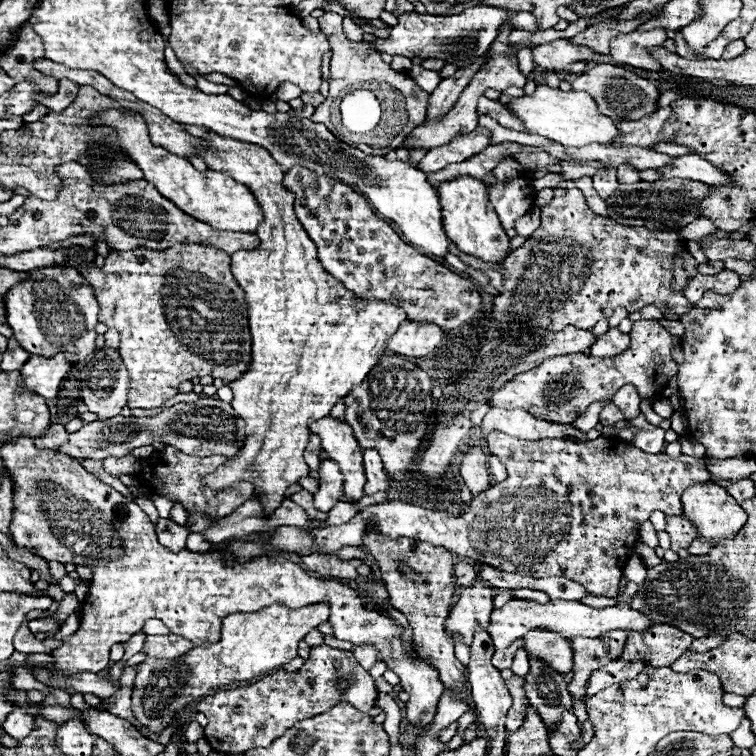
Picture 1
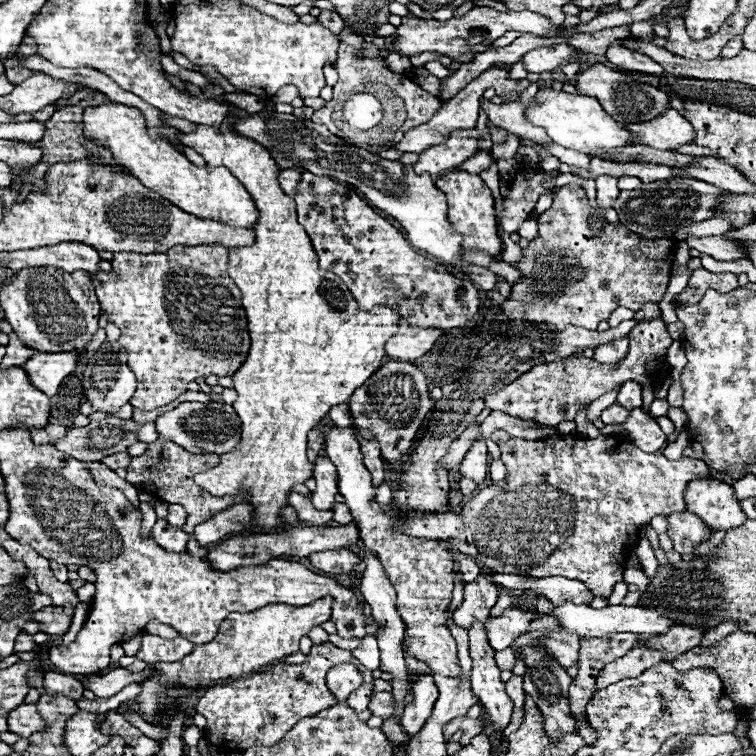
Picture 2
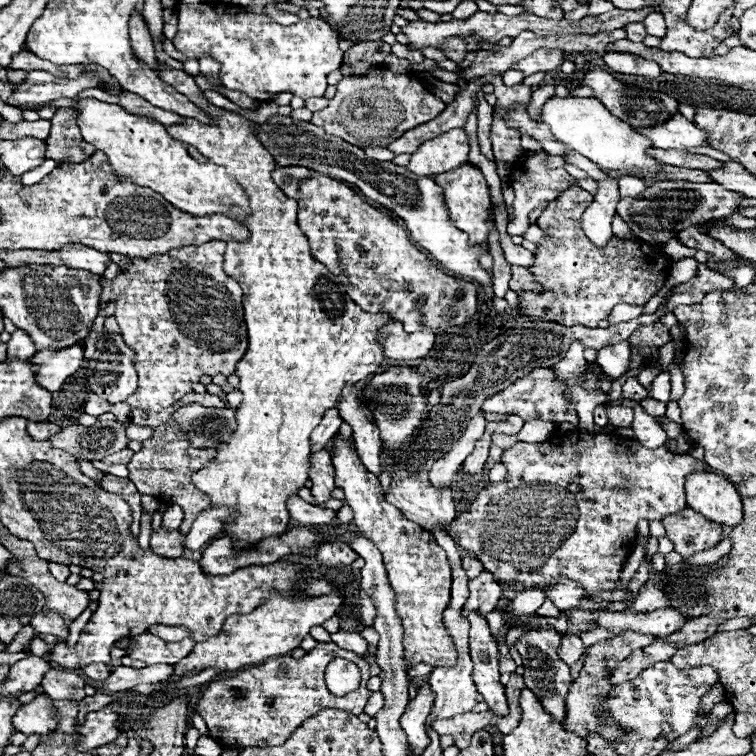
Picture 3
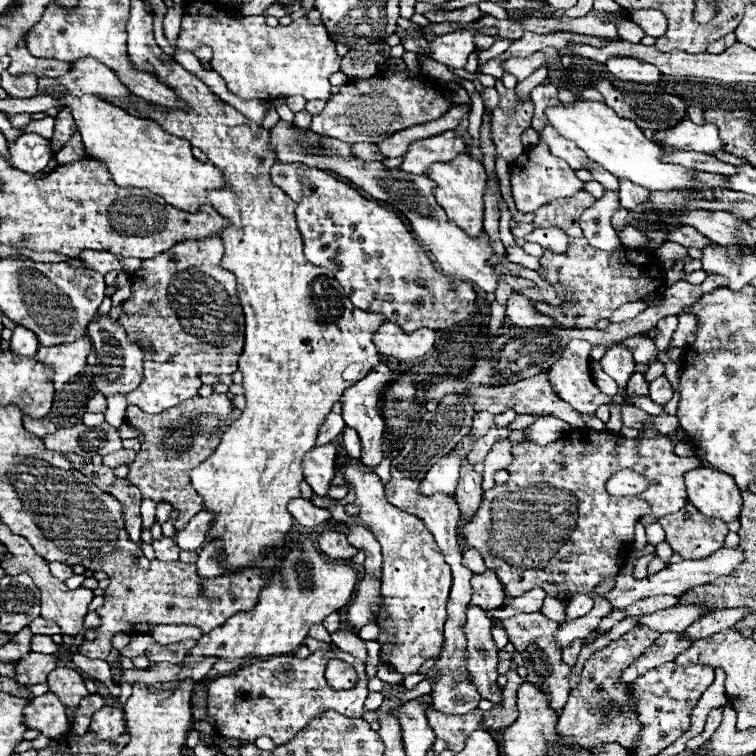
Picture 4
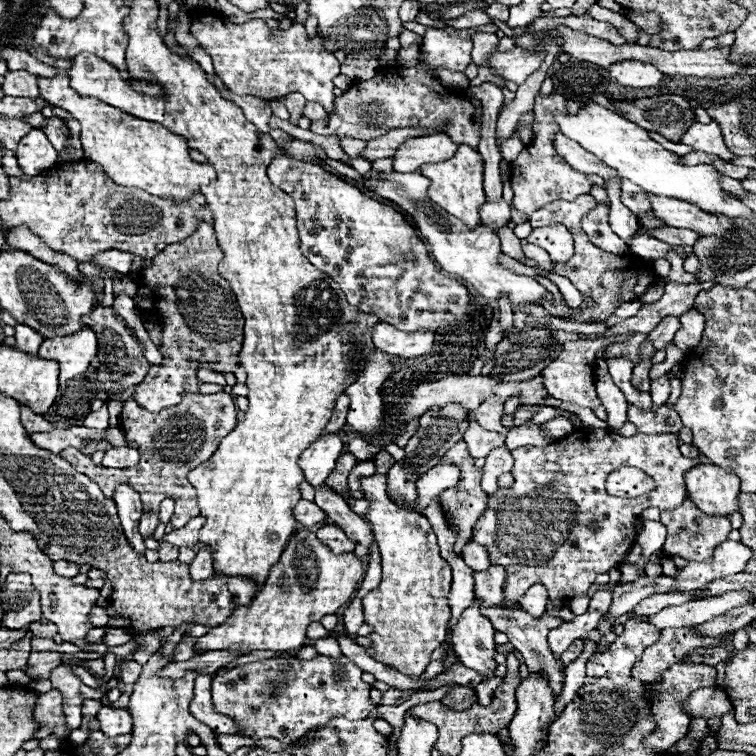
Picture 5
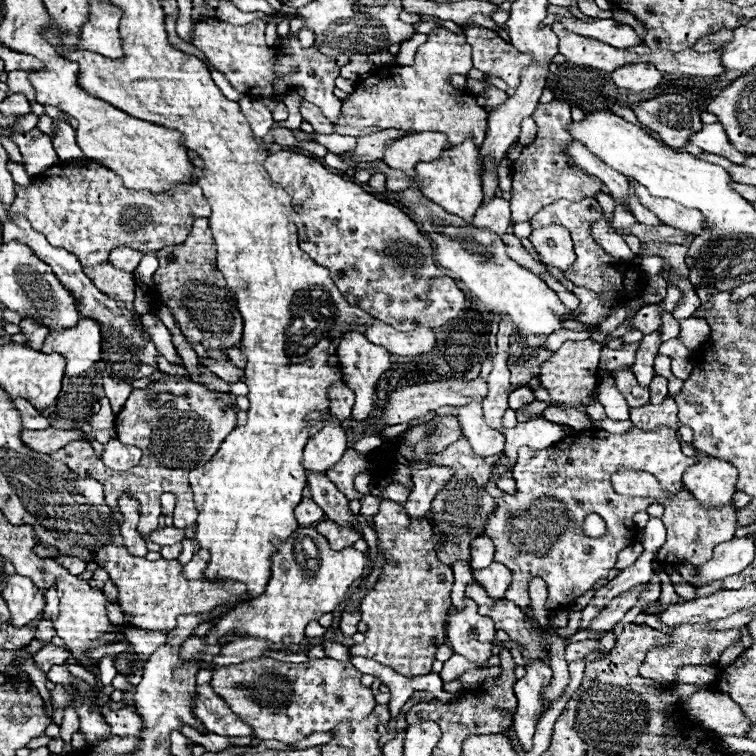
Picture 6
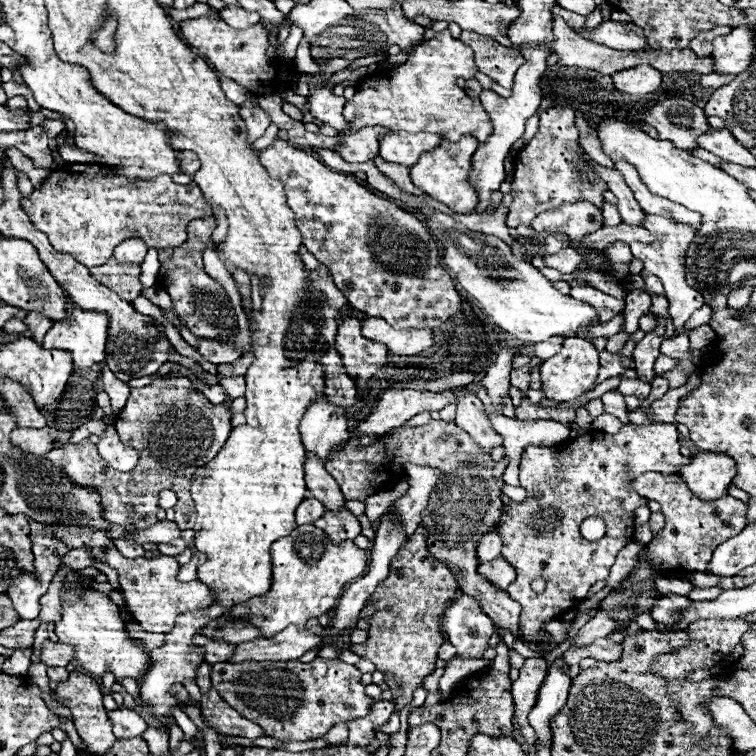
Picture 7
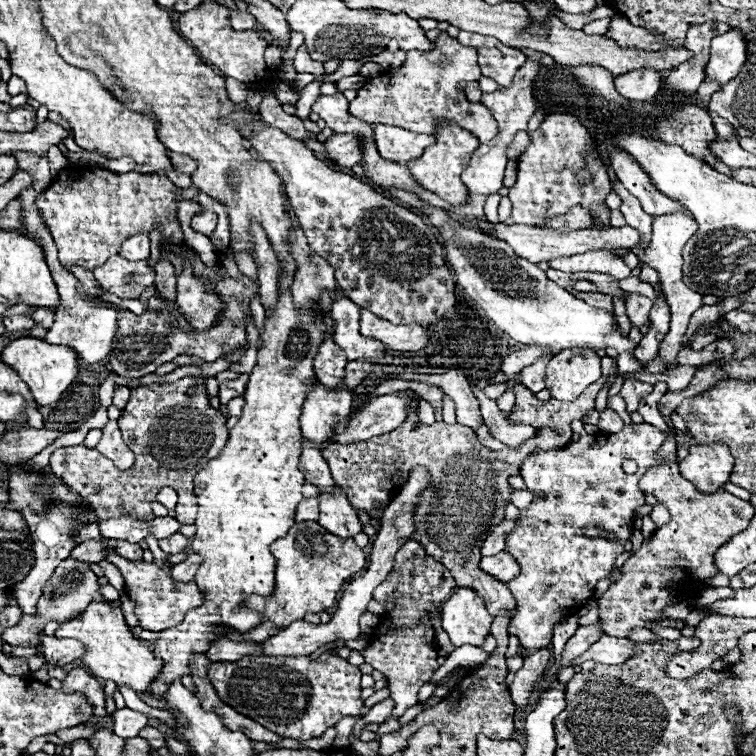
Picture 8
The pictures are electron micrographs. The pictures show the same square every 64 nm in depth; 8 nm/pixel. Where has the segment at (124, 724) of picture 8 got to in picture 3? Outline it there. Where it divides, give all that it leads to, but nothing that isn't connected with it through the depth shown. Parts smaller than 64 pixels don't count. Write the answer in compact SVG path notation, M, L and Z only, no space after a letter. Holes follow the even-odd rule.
M102 708L98 712L90 712L86 716L86 724L78 726L78 734L80 734L80 748L78 750L92 750L98 746L104 746L108 742L112 742L114 738L118 738L118 734L122 732L116 722L118 722L118 714L110 708Z

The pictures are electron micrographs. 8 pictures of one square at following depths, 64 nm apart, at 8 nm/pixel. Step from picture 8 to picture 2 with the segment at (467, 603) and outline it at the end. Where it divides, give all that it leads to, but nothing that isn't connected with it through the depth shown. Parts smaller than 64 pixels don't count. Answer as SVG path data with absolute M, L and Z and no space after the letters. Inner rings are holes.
M472 622L470 626L470 656L474 662L472 668L472 690L480 698L484 706L484 714L488 722L494 726L496 736L500 738L502 728L510 720L512 700L504 690L504 682L500 680L500 670L494 660L494 650L488 644L486 628L482 622Z

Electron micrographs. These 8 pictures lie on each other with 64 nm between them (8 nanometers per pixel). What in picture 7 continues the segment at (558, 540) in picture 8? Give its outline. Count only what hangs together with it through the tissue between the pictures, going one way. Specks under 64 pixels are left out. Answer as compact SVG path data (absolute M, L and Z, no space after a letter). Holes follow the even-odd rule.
M626 424L618 434L606 434L602 430L592 430L586 432L578 438L570 438L562 444L550 446L550 448L536 448L528 446L522 454L520 460L520 486L526 488L530 498L522 504L510 502L512 510L506 514L502 512L500 522L496 530L502 536L502 554L504 558L516 568L516 580L508 586L510 598L522 604L522 614L520 614L520 628L518 634L524 642L528 644L540 644L546 642L546 628L544 622L560 620L570 608L576 608L574 600L584 600L588 596L588 590L592 584L598 580L606 580L610 574L610 568L618 556L618 552L632 542L634 538L634 510L648 500L642 498L640 494L634 494L634 490L628 486L630 478L636 478L638 474L656 470L662 474L678 472L684 464L688 464L690 458L680 454L680 444L678 444L678 430L674 424L646 424L646 426L632 426ZM630 464L630 472L624 470L624 466ZM602 476L604 476L604 486L608 490L602 490ZM588 516L600 516L606 520L606 538L600 540L586 540L580 534L580 524ZM544 578L546 588L542 594L536 594L532 590L532 580Z

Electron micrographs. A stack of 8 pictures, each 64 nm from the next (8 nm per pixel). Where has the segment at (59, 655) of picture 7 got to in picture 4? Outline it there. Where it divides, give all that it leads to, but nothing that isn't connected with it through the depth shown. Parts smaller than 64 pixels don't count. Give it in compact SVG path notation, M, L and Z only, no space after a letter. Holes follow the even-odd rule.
M30 652L26 658L22 658L16 664L18 672L18 684L20 686L32 686L32 684L42 684L48 680L48 674L58 666L58 656L56 654L38 654Z

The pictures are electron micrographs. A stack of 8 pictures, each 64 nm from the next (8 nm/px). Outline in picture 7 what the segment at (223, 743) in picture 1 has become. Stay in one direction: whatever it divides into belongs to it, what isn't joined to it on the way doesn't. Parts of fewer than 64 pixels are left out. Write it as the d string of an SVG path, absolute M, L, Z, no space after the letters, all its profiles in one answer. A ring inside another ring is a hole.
M316 658L312 662L218 662L212 666L212 686L218 690L218 694L244 718L256 722L266 736L290 742L290 740L312 740L322 738L334 724L344 720L362 718L368 714L372 706L372 698L364 694L364 686L360 684L360 670L356 666L350 666L342 660L328 660L328 658Z

